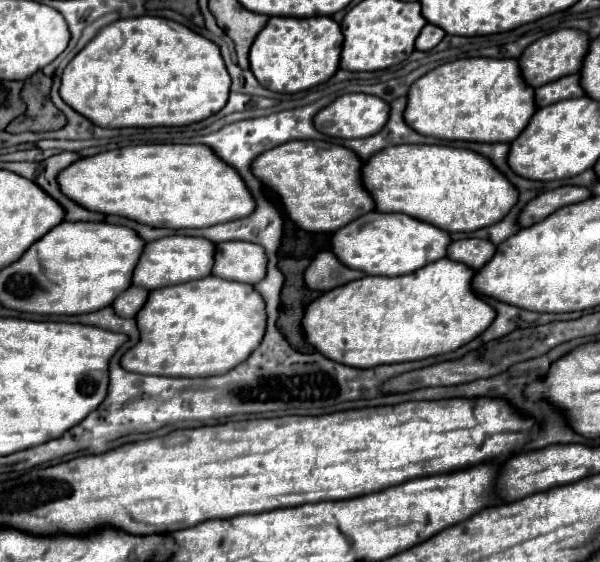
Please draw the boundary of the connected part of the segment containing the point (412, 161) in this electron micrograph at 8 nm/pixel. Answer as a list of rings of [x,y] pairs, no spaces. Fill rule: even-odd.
[[[411,144],[411,146],[391,146],[383,148],[361,168],[363,188],[371,194],[377,212],[401,212],[433,224],[447,232],[473,232],[485,226],[495,224],[503,218],[517,202],[517,190],[511,182],[481,154],[475,154],[465,148],[437,146],[437,144]]]

